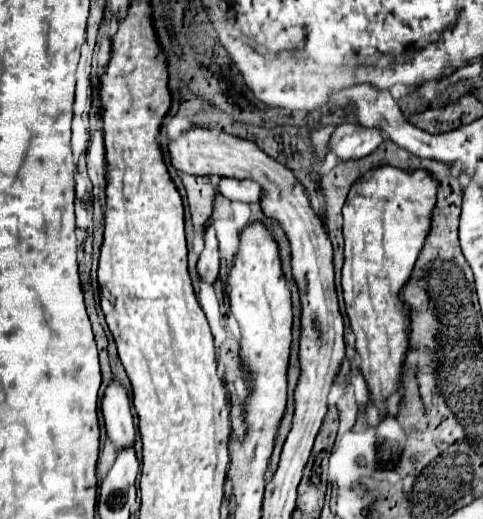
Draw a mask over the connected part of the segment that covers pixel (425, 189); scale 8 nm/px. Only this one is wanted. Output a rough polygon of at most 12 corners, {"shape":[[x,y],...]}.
{"shape":[[379,166],[343,206],[345,310],[383,414],[429,232],[425,170]]}

